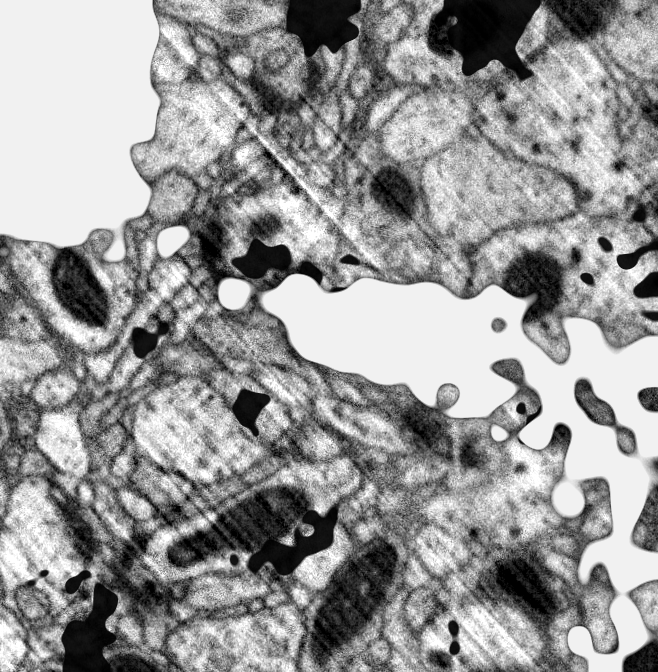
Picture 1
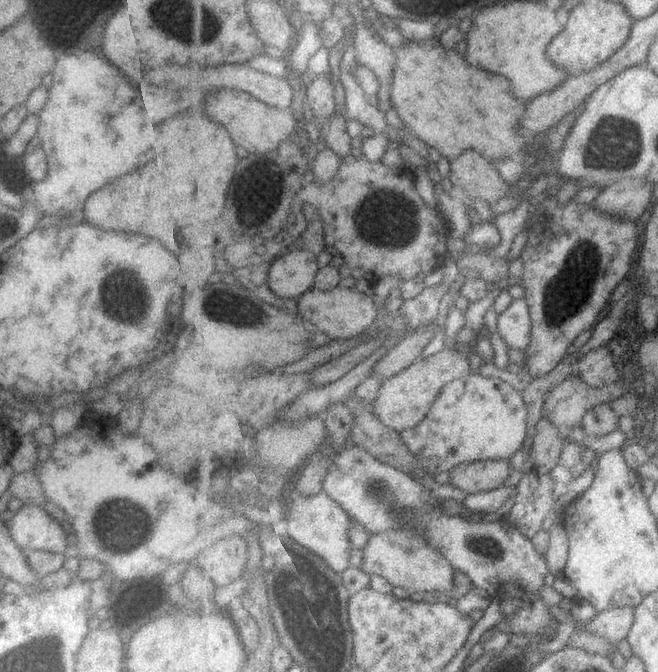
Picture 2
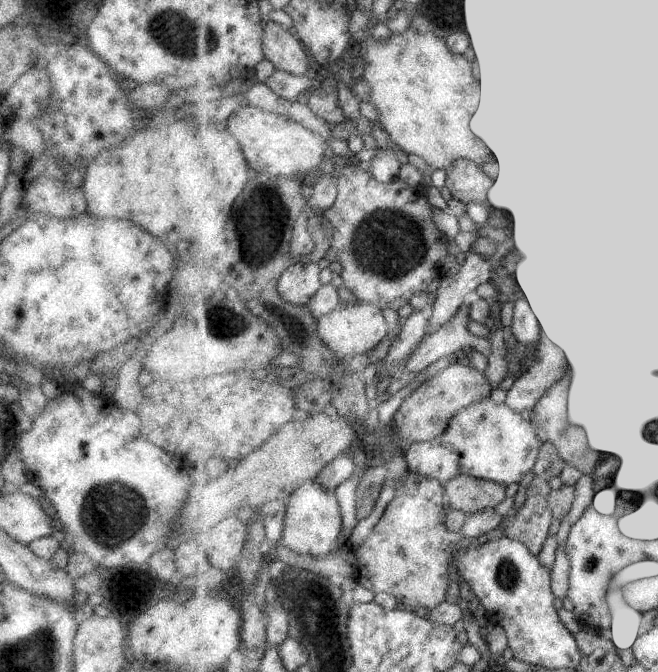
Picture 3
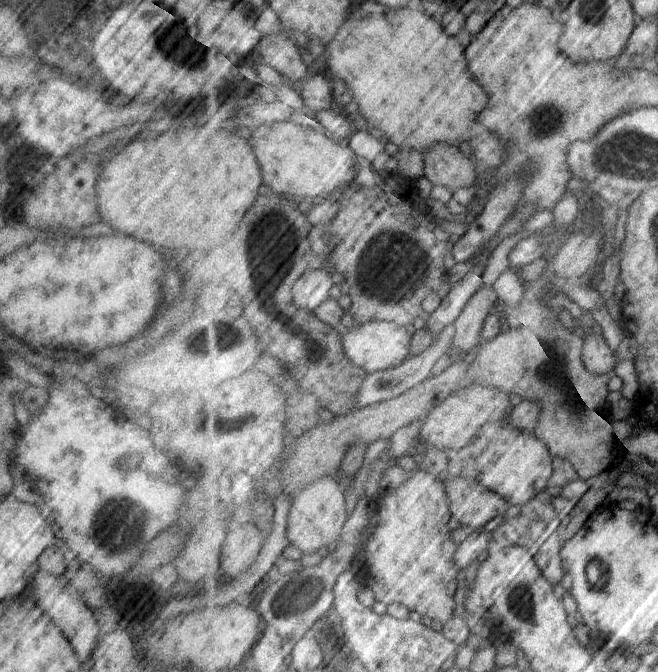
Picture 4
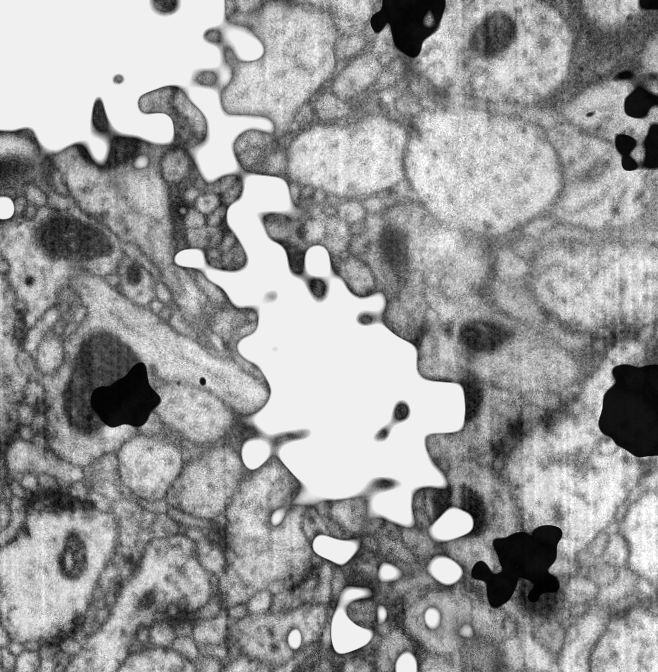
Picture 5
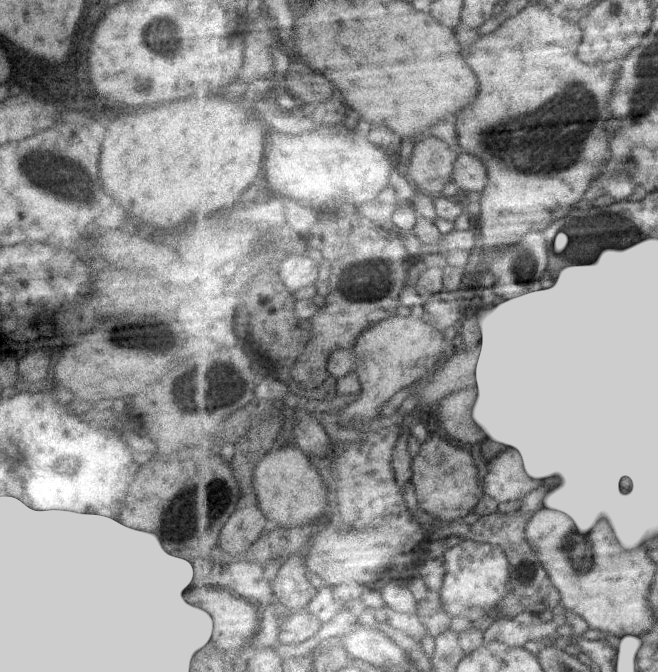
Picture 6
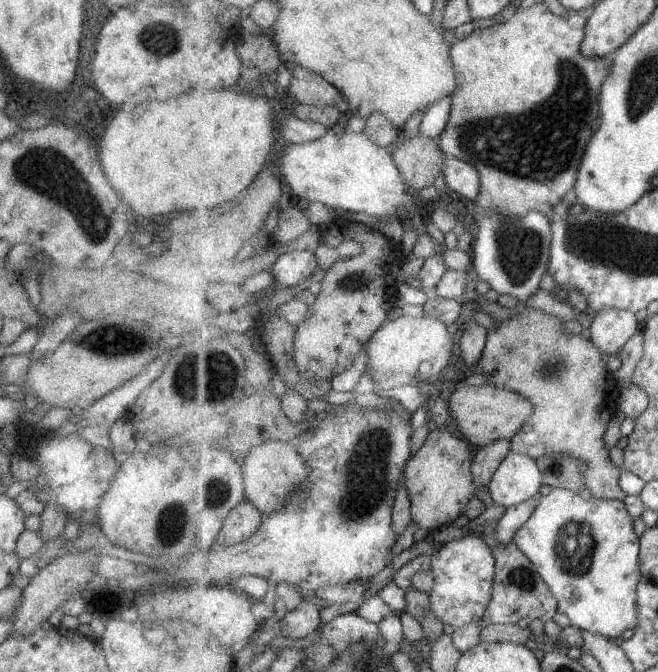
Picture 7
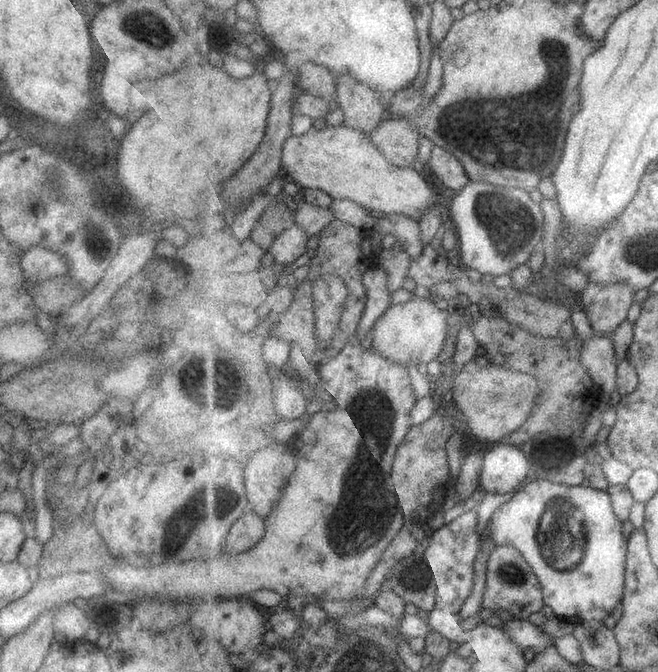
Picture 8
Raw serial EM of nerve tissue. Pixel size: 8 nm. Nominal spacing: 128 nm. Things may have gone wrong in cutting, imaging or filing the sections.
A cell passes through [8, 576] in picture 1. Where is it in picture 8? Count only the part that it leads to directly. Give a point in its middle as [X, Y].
[576, 543]

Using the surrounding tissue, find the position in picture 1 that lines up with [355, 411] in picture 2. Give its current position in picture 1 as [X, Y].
[298, 425]

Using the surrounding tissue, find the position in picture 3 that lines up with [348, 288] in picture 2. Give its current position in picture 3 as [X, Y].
[352, 302]

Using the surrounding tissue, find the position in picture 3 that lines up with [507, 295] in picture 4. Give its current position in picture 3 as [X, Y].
[517, 304]

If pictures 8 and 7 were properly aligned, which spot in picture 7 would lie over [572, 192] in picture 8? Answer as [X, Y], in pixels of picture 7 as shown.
[580, 205]

